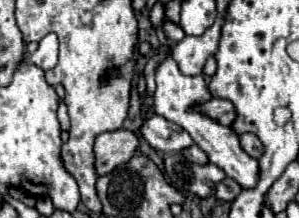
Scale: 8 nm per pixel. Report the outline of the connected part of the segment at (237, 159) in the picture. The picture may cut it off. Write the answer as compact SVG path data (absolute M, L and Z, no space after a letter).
M166 56L166 60L156 70L154 112L164 116L170 122L182 126L192 136L192 140L208 154L210 164L216 164L218 168L222 168L228 178L236 180L242 188L252 188L252 186L256 186L256 180L258 180L258 162L240 148L238 134L234 134L234 130L230 126L218 126L218 122L214 122L212 118L206 118L206 114L202 114L200 110L198 112L194 110L194 106L198 102L206 102L206 98L212 98L212 94L210 94L210 90L206 90L206 86L208 84L204 82L202 76L180 74L176 62L170 56Z

